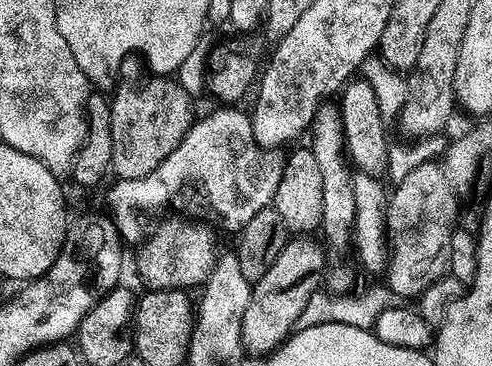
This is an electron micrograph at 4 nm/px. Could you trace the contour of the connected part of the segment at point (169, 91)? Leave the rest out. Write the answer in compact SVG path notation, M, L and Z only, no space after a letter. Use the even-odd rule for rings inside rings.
M165 74L149 79L136 86L118 87L111 96L112 171L118 172L116 175L122 180L151 174L151 170L155 170L155 166L159 166L159 162L163 162L163 158L167 158L167 154L179 146L195 119L193 104L183 85L176 84L173 78Z

